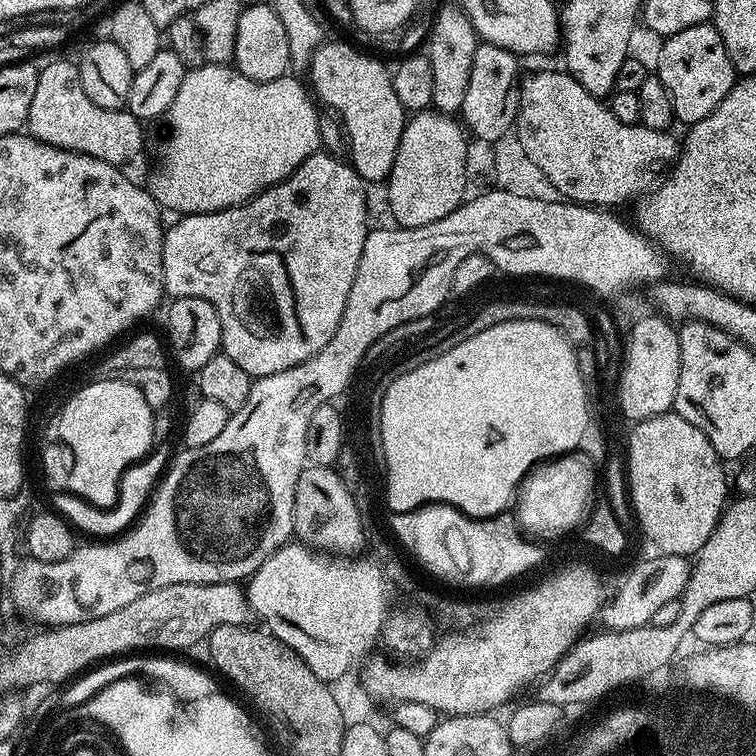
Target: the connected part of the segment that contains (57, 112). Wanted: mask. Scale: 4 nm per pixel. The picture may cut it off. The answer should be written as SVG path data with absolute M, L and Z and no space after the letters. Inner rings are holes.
M52 60L45 68L41 67L39 73L26 125L35 140L117 166L128 166L124 164L143 150L145 125L126 110L94 106L94 102L86 98L86 90L82 90L80 69L73 61L71 64L68 60Z

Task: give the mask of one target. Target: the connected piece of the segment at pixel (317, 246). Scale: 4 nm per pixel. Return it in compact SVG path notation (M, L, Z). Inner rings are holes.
M328 150L315 152L294 174L290 174L282 182L270 186L265 192L259 192L254 199L246 204L233 208L223 208L217 212L199 212L193 216L180 216L177 224L169 223L164 233L162 246L162 274L164 290L169 297L193 296L209 300L218 310L220 319L220 342L223 355L234 358L242 370L246 370L253 378L278 374L282 370L290 370L290 366L298 366L310 357L316 356L326 342L338 330L342 322L342 314L346 310L346 298L350 298L350 286L354 282L354 274L358 270L358 262L362 258L362 246L370 231L368 224L368 196L364 193L366 181L359 176L347 159L339 160L336 154Z

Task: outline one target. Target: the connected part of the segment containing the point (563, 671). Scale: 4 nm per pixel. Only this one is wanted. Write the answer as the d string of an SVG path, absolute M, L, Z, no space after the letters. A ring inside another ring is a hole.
M670 622L669 626L644 625L622 632L602 630L600 634L592 637L589 635L577 641L575 647L539 683L537 699L561 708L572 706L576 702L584 705L598 702L608 692L666 667L675 654L677 657L685 637L692 630L691 624L688 624L688 628L676 628L676 624Z

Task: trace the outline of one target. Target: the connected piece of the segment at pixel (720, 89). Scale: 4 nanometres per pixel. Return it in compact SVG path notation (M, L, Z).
M711 23L690 26L690 30L667 37L661 44L664 45L656 56L655 75L660 77L670 94L676 120L684 126L694 125L728 96L728 91L738 79L736 67L730 62L730 54Z

